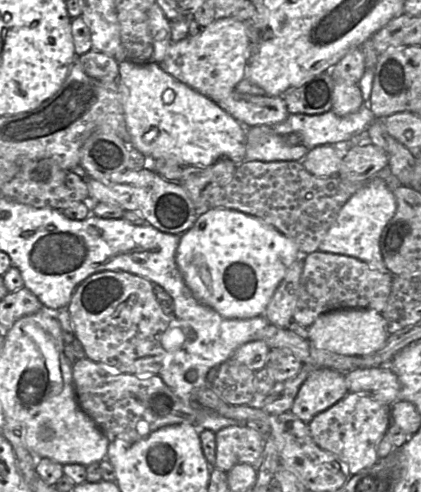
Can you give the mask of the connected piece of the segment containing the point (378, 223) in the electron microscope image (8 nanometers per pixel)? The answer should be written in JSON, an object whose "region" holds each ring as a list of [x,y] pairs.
{"region":[[[375,176],[367,181],[341,208],[327,235],[319,244],[319,251],[346,255],[365,262],[370,268],[388,273],[381,249],[381,234],[394,216],[397,202],[383,178]]]}

